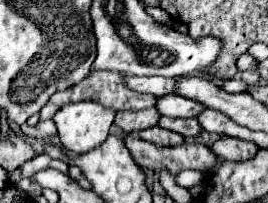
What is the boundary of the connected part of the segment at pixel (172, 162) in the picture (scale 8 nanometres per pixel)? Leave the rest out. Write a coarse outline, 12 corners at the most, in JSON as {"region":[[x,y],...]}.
{"region":[[133,136],[125,144],[139,166],[155,172],[213,170],[205,144],[163,148]]}

